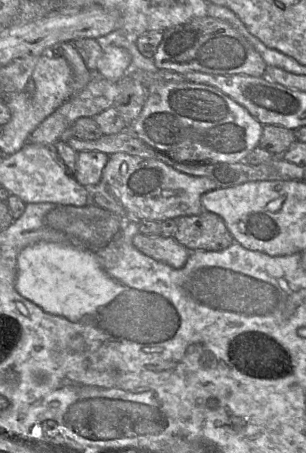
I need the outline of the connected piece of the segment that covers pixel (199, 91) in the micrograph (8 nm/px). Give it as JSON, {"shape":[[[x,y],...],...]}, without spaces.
{"shape":[[[164,81],[156,82],[149,87],[149,95],[139,117],[126,130],[129,130],[133,135],[141,139],[149,146],[181,163],[236,163],[244,162],[247,155],[253,149],[259,146],[260,138],[263,132],[263,127],[264,125],[262,125],[258,120],[256,120],[242,105],[240,105],[231,97],[224,94],[222,91],[213,86],[192,83],[189,81],[183,82]]]}

